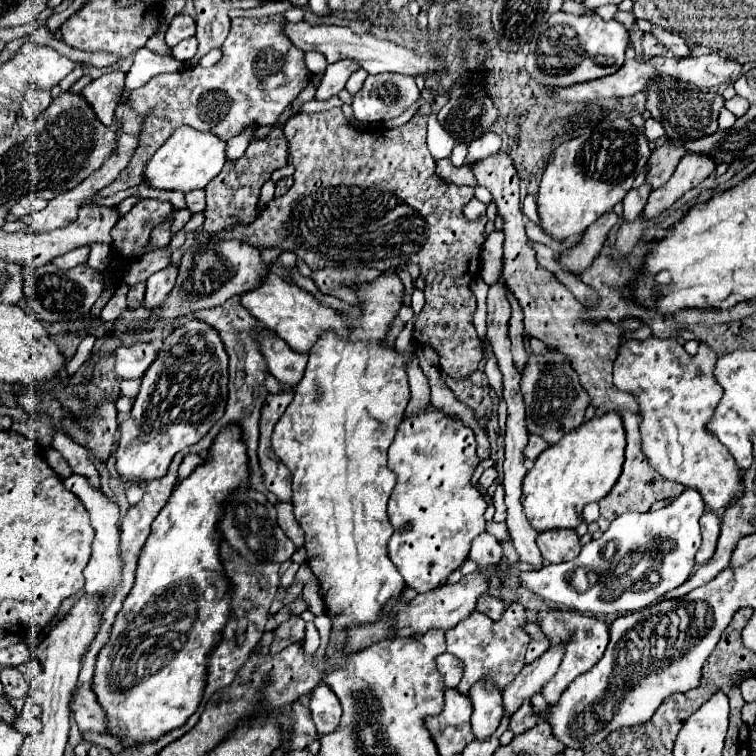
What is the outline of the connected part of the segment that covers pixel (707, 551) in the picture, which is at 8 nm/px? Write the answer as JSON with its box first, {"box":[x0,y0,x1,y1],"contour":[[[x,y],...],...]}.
{"box":[696,512,720,564],"contour":[[[706,512],[700,518],[700,528],[702,528],[702,546],[696,554],[696,562],[704,564],[712,558],[716,550],[716,540],[720,536],[720,518],[714,512]]]}

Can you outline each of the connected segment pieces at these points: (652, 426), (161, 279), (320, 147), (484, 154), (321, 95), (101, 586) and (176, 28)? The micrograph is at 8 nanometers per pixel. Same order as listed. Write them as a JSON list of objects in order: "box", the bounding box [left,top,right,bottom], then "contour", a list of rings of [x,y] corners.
[{"box":[612,338,742,510],"contour":[[[674,338],[628,340],[620,346],[620,352],[618,352],[618,358],[614,360],[614,370],[612,370],[614,386],[622,392],[632,394],[640,406],[642,452],[648,458],[650,468],[654,468],[654,472],[658,472],[666,480],[674,480],[686,488],[698,490],[708,510],[724,508],[726,504],[730,504],[732,498],[738,498],[742,494],[738,464],[734,462],[734,458],[730,458],[730,452],[726,450],[726,446],[722,446],[718,438],[714,438],[714,434],[710,434],[708,430],[708,420],[714,416],[718,398],[722,398],[722,386],[714,382],[716,358],[718,356],[706,344],[700,344],[698,354],[690,356],[686,354],[684,346],[680,346]]]},{"box":[144,266,176,312],"contour":[[[168,266],[156,274],[152,274],[146,280],[146,300],[144,300],[144,308],[148,312],[158,312],[162,308],[162,302],[168,298],[170,290],[174,288],[176,282],[176,266]]]},{"box":[208,108,488,378],"contour":[[[340,108],[320,114],[294,114],[284,124],[290,154],[289,163],[296,168],[294,184],[284,196],[274,196],[258,218],[250,224],[236,222],[222,234],[208,234],[208,240],[240,240],[258,250],[274,248],[290,250],[296,258],[304,260],[312,270],[320,268],[378,268],[386,270],[400,262],[416,264],[424,276],[426,304],[414,318],[416,346],[430,346],[440,356],[440,370],[452,378],[468,378],[478,370],[482,350],[478,346],[472,316],[476,312],[476,298],[470,290],[472,276],[480,268],[482,232],[488,218],[470,222],[464,218],[462,208],[474,196],[472,186],[454,186],[444,182],[434,172],[434,158],[426,146],[426,116],[416,116],[400,128],[386,130],[354,130],[348,126]]]},{"box":[466,132,502,166],"contour":[[[486,132],[484,136],[480,136],[478,140],[474,140],[468,146],[468,160],[466,160],[466,164],[472,166],[472,162],[480,162],[482,158],[488,158],[490,154],[498,154],[500,144],[502,144],[500,136],[496,136],[494,132]]]},{"box":[316,60,360,100],"contour":[[[340,60],[340,62],[330,64],[324,72],[324,78],[320,80],[318,90],[316,90],[316,100],[328,100],[328,98],[336,96],[346,86],[346,80],[350,78],[350,74],[356,72],[358,68],[360,66],[350,60]]]},{"box":[64,474,122,604],"contour":[[[72,474],[70,478],[64,480],[64,486],[72,490],[84,504],[84,508],[90,514],[90,524],[96,530],[96,538],[92,542],[92,558],[84,570],[86,586],[84,594],[98,594],[102,604],[108,604],[114,598],[116,586],[120,586],[122,580],[122,542],[120,542],[120,510],[112,498],[108,498],[100,488],[94,488],[90,484],[88,476],[82,474]]]},{"box":[166,14,196,46],"contour":[[[176,14],[174,20],[170,22],[168,32],[166,32],[166,44],[168,46],[176,46],[178,42],[182,42],[184,38],[188,38],[194,32],[196,32],[194,18],[188,16],[188,14]]]}]

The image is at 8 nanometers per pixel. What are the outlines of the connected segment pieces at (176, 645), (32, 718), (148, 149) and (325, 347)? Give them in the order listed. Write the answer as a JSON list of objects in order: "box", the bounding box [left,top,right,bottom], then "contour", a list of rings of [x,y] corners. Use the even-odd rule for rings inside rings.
[{"box":[92,430,250,746],"contour":[[[222,430],[222,434],[214,438],[214,446],[210,446],[204,464],[174,488],[174,494],[152,522],[152,532],[138,560],[136,584],[116,616],[110,640],[100,650],[94,672],[92,690],[96,692],[100,706],[106,710],[110,734],[118,736],[124,746],[156,740],[158,736],[182,726],[196,712],[202,700],[210,654],[222,640],[224,626],[232,616],[230,596],[234,596],[234,592],[222,574],[222,560],[218,558],[218,522],[222,520],[222,502],[226,502],[230,490],[248,486],[248,482],[250,470],[246,470],[246,446],[242,446],[238,430]],[[208,586],[214,586],[218,592],[212,602],[204,600],[204,590]]]},{"box":[16,710,42,736],"contour":[[[30,710],[30,714],[20,714],[20,716],[16,716],[16,730],[20,730],[20,732],[24,732],[26,736],[30,736],[30,734],[38,734],[38,730],[42,730],[42,724],[40,724],[40,710]]]},{"box":[100,16,312,196],"contour":[[[282,16],[234,18],[222,46],[220,62],[210,68],[194,66],[172,74],[158,74],[144,86],[132,90],[126,102],[136,114],[142,114],[138,148],[126,170],[122,170],[110,186],[104,186],[100,196],[112,196],[118,190],[140,184],[142,166],[146,166],[154,150],[184,124],[196,130],[210,130],[224,140],[240,134],[246,126],[278,124],[284,108],[298,98],[312,78],[304,62],[304,52],[292,46],[290,38],[282,34],[282,26],[286,26],[286,18]]]},{"box":[272,274,410,656],"contour":[[[382,274],[370,286],[364,284],[360,288],[358,296],[362,298],[362,320],[358,320],[356,326],[348,322],[348,340],[340,340],[334,334],[324,334],[314,344],[306,374],[294,388],[294,400],[274,426],[272,448],[292,472],[292,502],[296,520],[306,532],[306,562],[312,566],[320,582],[320,594],[332,623],[326,656],[334,656],[344,646],[348,626],[378,620],[386,600],[400,596],[404,586],[402,576],[398,574],[394,562],[390,562],[386,550],[386,542],[392,534],[386,504],[396,484],[396,474],[386,466],[386,450],[394,440],[398,422],[404,418],[410,388],[400,354],[382,344],[388,324],[402,306],[402,290],[402,280],[396,274]]]}]

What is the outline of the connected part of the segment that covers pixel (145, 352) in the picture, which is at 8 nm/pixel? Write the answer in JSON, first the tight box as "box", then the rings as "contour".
{"box":[114,342,160,378],"contour":[[[142,342],[134,346],[118,346],[114,352],[116,374],[122,378],[140,378],[154,362],[160,344]]]}

